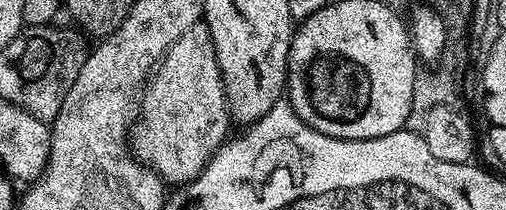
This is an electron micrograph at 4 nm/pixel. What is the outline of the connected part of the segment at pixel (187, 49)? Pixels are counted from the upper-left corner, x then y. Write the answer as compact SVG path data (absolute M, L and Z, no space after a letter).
M200 21L163 53L163 59L142 87L137 117L129 130L129 146L140 163L150 166L163 182L186 184L228 141L227 125L232 122L213 40Z

